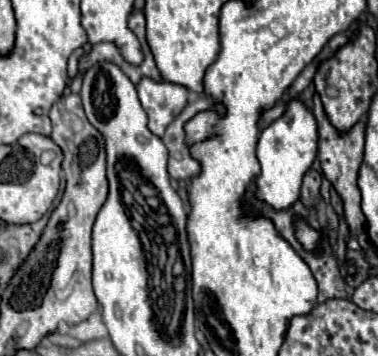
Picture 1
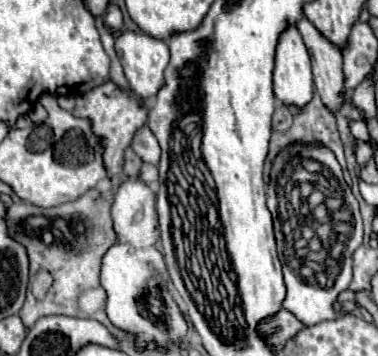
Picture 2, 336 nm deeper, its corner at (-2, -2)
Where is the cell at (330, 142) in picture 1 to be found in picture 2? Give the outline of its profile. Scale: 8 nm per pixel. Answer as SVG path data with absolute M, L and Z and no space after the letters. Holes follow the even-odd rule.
M302 17L296 27L312 59L316 91L332 111L338 111L344 105L344 101L340 99L340 91L344 89L340 49L336 49L336 45L332 45L332 41L328 41L306 17Z

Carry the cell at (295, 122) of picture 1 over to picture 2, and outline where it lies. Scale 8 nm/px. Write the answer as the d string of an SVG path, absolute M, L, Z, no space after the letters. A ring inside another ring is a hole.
M296 25L280 33L274 61L274 95L282 103L304 107L312 99L314 79L310 55Z

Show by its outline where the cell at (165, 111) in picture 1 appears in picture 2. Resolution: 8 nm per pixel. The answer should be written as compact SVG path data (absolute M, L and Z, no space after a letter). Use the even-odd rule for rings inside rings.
M124 29L116 37L114 49L116 49L116 55L118 55L122 67L124 67L124 75L128 79L130 87L144 99L150 99L152 95L156 95L158 89L164 85L164 69L170 61L170 51L168 51L166 41L150 37L146 33L134 33L134 31Z

